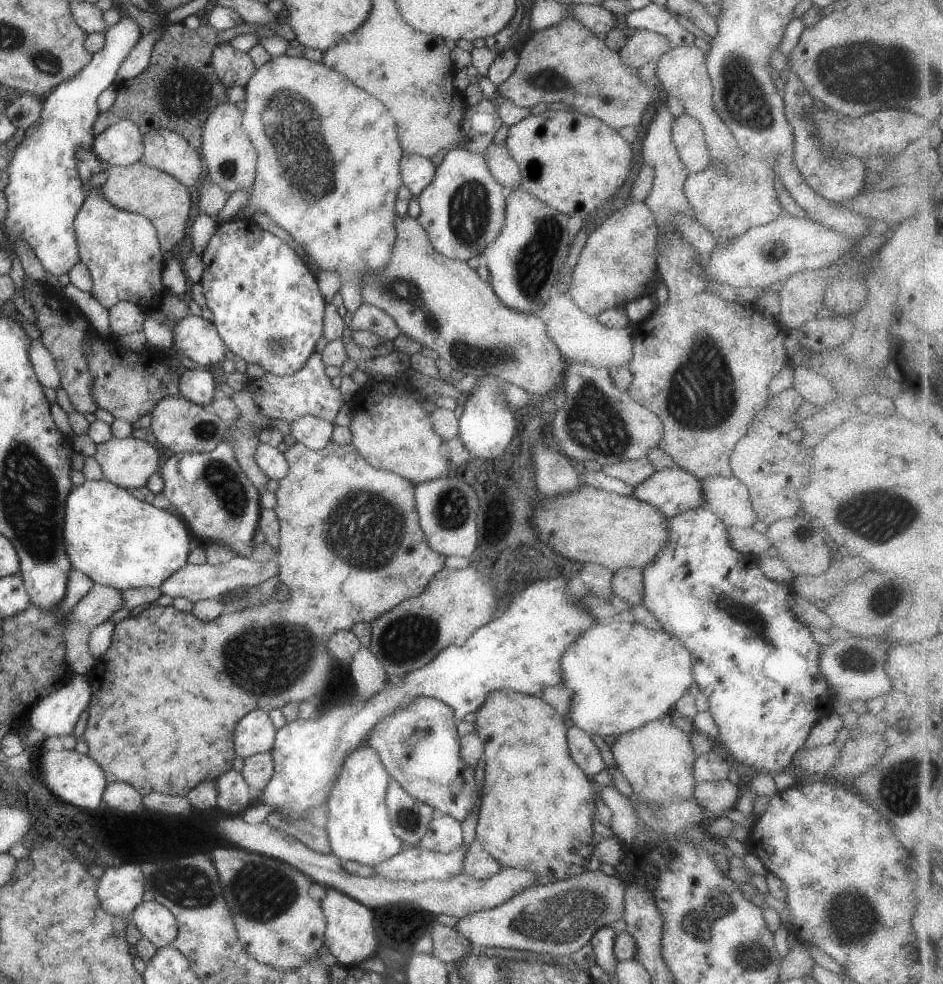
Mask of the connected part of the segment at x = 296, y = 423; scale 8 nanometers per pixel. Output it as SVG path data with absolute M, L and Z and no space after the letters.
M311 415L298 416L288 426L295 443L301 443L314 451L330 441L334 429L334 424Z

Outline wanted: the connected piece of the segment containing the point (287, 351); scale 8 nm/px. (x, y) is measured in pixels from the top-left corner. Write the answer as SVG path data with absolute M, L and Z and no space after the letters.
M231 218L229 221L218 223L206 249L200 255L204 264L204 269L199 280L205 298L204 304L206 304L211 314L213 314L212 323L215 325L221 340L226 344L226 348L234 355L239 356L241 360L244 360L247 365L260 366L265 373L282 377L297 372L306 363L311 353L314 352L313 347L315 346L315 342L322 336L322 320L325 304L324 298L319 292L315 275L308 269L307 265L301 260L301 257L292 251L283 239L279 239L277 236L271 235L268 231L262 230L251 218L237 220Z

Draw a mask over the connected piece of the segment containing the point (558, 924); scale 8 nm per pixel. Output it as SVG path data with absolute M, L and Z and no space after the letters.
M585 870L565 880L531 885L500 905L461 917L454 929L470 944L569 957L589 943L598 928L621 918L625 889L615 875Z

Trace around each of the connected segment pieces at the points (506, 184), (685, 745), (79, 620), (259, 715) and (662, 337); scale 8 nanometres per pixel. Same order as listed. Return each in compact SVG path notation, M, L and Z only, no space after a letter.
M491 143L482 152L489 172L493 178L504 188L511 192L520 186L520 174L517 164L508 155L507 149L502 145Z
M668 716L646 722L609 740L616 766L627 779L638 801L658 805L669 799L689 800L694 791L692 764L696 755L689 734L681 731Z
M94 583L92 589L85 596L74 604L64 624L64 655L66 664L73 675L88 675L93 668L96 659L92 658L88 649L88 636L91 629L104 620L107 620L113 612L119 609L122 604L121 593L113 587Z
M263 709L249 711L234 726L234 756L244 759L270 751L275 731L276 728L272 725L267 711Z
M663 99L656 108L641 144L643 164L654 170L652 185L643 203L651 209L658 226L658 236L662 237L656 265L668 288L668 295L646 318L632 326L632 357L627 366L632 379L627 393L637 404L655 413L663 422L663 436L657 448L668 454L677 467L698 479L731 477L728 463L730 452L748 429L753 415L766 403L769 380L788 363L783 347L786 330L779 321L768 321L757 308L740 305L732 297L722 299L709 288L681 288L685 268L692 269L689 262L695 262L697 250L683 240L679 233L674 233L669 224L670 217L676 214L695 218L695 211L682 189L689 172L683 166L671 140L673 119L675 117L667 111Z

